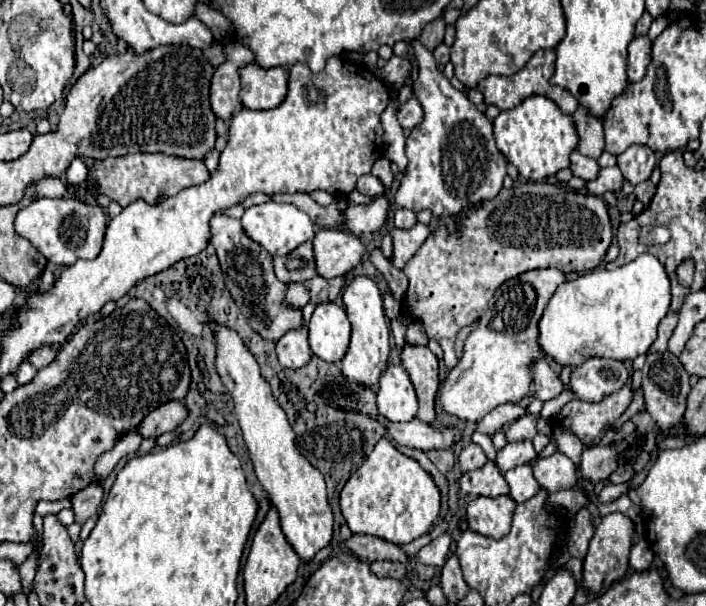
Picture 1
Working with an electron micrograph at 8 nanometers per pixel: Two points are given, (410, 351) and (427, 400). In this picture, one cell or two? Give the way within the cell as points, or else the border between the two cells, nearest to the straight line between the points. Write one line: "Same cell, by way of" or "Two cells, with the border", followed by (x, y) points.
Same cell, by way of (417, 371)

